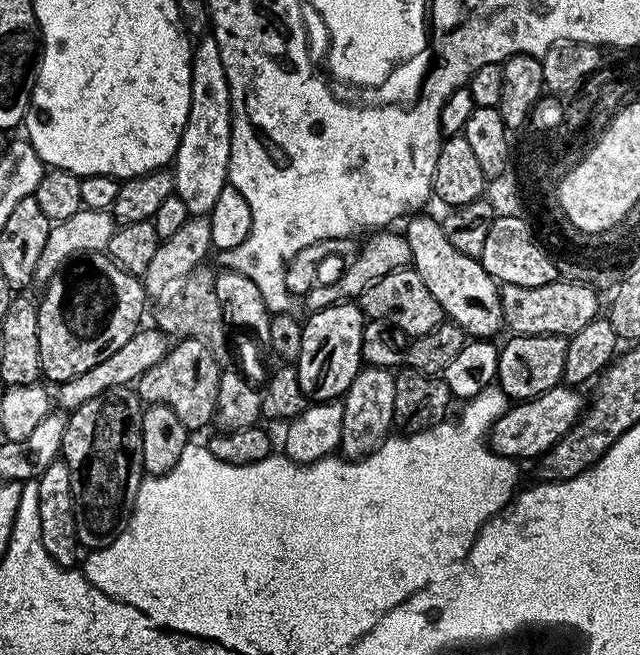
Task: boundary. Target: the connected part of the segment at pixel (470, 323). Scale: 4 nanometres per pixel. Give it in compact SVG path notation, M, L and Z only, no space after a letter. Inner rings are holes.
M416 216L408 224L406 235L410 242L410 254L412 255L411 267L426 282L426 287L430 289L430 294L434 294L434 299L438 301L438 306L442 306L445 317L472 338L492 338L499 328L505 327L502 306L500 305L500 288L490 274L480 265L479 260L470 258L454 246L450 246L450 238L446 238L441 221L431 220L428 216Z

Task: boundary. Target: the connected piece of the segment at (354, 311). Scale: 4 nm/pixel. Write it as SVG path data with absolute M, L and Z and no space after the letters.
M345 302L313 312L307 318L303 321L302 354L294 365L298 386L302 386L309 401L339 401L362 367L360 355L366 317L359 303Z

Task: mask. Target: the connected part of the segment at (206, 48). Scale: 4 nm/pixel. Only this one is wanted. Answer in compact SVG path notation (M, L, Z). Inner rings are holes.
M205 34L195 41L190 62L190 114L178 142L174 167L171 169L176 187L175 196L182 198L189 217L207 217L218 202L218 194L229 187L228 167L230 166L230 138L232 137L232 99L230 82L226 78L226 66L222 66L222 50L215 36Z

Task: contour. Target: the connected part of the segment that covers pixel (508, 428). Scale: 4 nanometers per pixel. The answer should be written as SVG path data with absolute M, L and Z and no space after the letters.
M557 386L541 396L513 403L492 423L493 450L517 462L543 457L583 416L586 400L576 392L579 391L572 386Z

